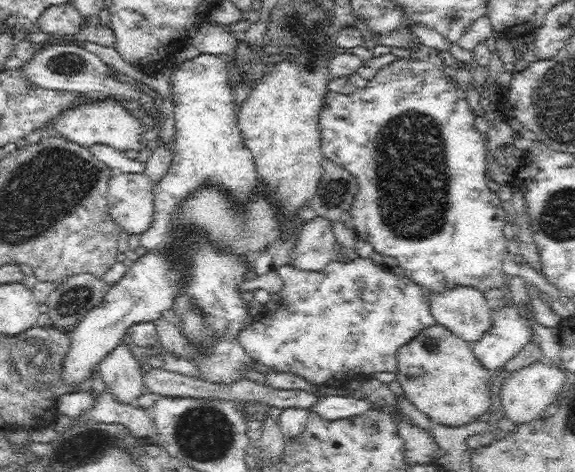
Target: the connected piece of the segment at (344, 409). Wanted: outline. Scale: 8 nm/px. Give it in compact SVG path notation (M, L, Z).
M330 395L319 399L313 410L326 419L340 419L365 414L367 410L378 408L367 399L358 397Z

